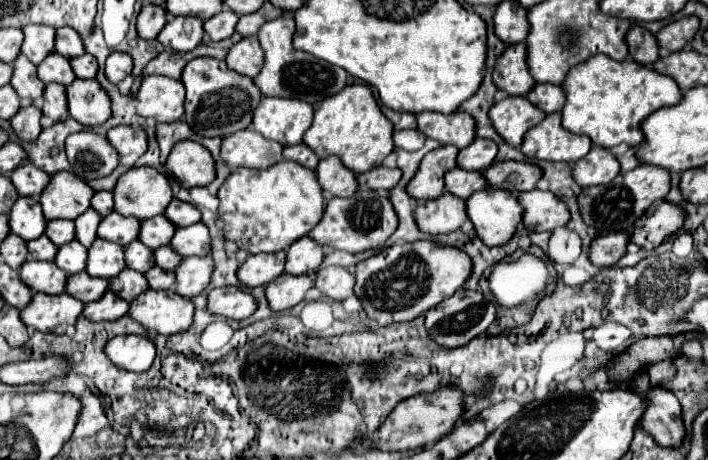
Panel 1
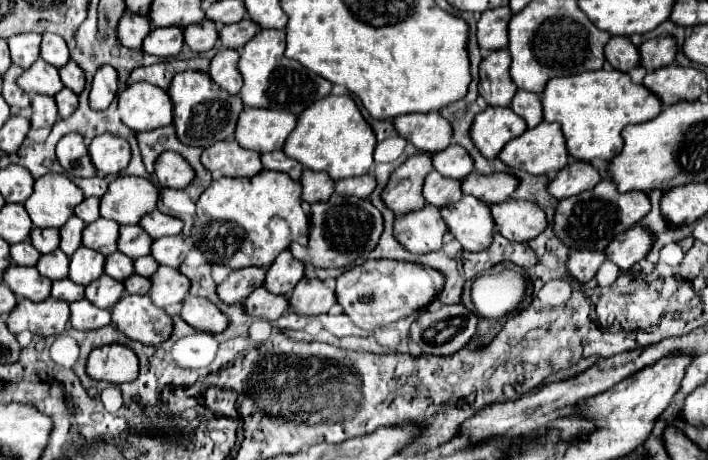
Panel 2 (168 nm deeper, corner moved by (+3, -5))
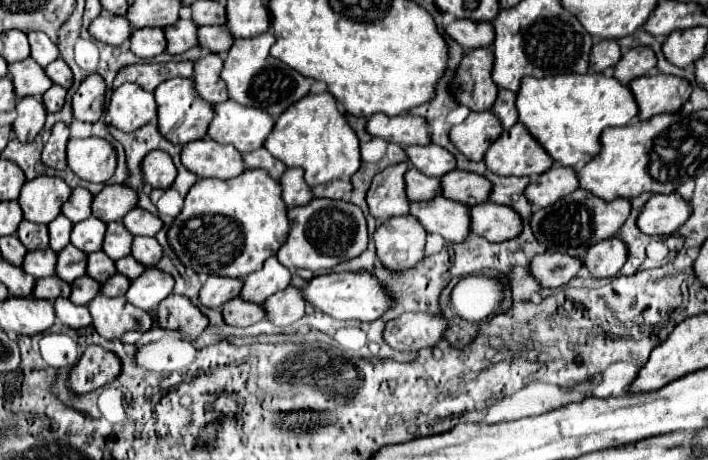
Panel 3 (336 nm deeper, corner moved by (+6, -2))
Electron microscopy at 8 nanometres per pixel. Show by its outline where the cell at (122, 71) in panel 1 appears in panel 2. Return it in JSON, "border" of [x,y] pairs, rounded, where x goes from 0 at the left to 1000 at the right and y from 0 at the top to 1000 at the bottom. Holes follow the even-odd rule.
{"border":[[[145,141],[137,150],[131,167],[129,202],[126,202],[126,233],[131,233],[131,241],[145,241],[148,233],[157,228],[162,207],[165,207],[165,159],[160,146]]]}

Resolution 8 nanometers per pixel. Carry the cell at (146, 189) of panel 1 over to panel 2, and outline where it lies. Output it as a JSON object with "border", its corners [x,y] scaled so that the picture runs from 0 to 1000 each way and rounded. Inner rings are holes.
{"border":[[[165,385],[143,428],[143,472],[171,489],[196,485],[202,467],[219,454],[225,411],[199,385]]]}

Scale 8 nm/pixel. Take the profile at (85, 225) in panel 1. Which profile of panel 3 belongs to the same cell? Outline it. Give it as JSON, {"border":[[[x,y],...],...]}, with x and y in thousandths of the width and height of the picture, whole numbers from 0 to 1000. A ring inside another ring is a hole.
{"border":[[[85,465],[79,478],[73,478],[68,487],[68,504],[71,504],[71,539],[76,548],[85,548],[93,530],[99,530],[102,483],[96,474],[90,474],[90,465]]]}

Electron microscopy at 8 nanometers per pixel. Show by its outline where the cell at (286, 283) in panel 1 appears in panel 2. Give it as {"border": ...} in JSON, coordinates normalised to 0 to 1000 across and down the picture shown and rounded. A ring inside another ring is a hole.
{"border":[[[363,624],[343,654],[343,667],[346,667],[349,685],[377,693],[377,698],[388,698],[408,672],[408,654],[405,654],[405,646],[394,646],[394,641],[380,637],[374,624]]]}

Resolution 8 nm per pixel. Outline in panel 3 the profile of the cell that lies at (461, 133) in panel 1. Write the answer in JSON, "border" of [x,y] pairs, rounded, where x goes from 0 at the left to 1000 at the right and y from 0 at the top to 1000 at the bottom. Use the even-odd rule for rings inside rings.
{"border":[[[528,248],[520,261],[517,283],[525,296],[542,300],[542,304],[565,313],[565,317],[585,317],[585,313],[602,317],[602,313],[610,313],[610,296],[605,287],[605,265],[596,252]]]}

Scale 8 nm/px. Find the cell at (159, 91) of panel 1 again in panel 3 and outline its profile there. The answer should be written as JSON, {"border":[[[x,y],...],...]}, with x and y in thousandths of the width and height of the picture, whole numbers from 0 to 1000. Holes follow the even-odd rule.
{"border":[[[172,183],[158,200],[150,243],[158,274],[184,287],[220,261],[223,226],[215,200],[206,200],[192,183]]]}

